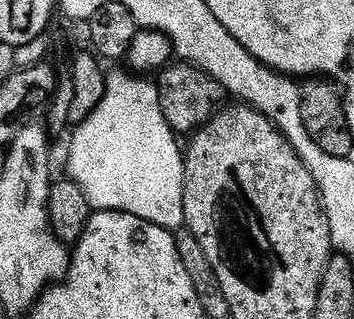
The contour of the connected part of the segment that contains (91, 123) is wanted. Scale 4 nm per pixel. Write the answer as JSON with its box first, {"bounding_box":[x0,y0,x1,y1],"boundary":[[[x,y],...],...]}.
{"bounding_box":[68,71,185,232],"boundary":[[[110,71],[106,75],[103,102],[99,102],[99,106],[85,121],[76,125],[74,132],[77,133],[69,144],[68,175],[83,190],[83,194],[87,194],[89,205],[94,211],[134,214],[153,225],[175,232],[185,223],[183,148],[177,145],[178,133],[174,132],[163,114],[156,83],[152,79],[125,72]]]}

